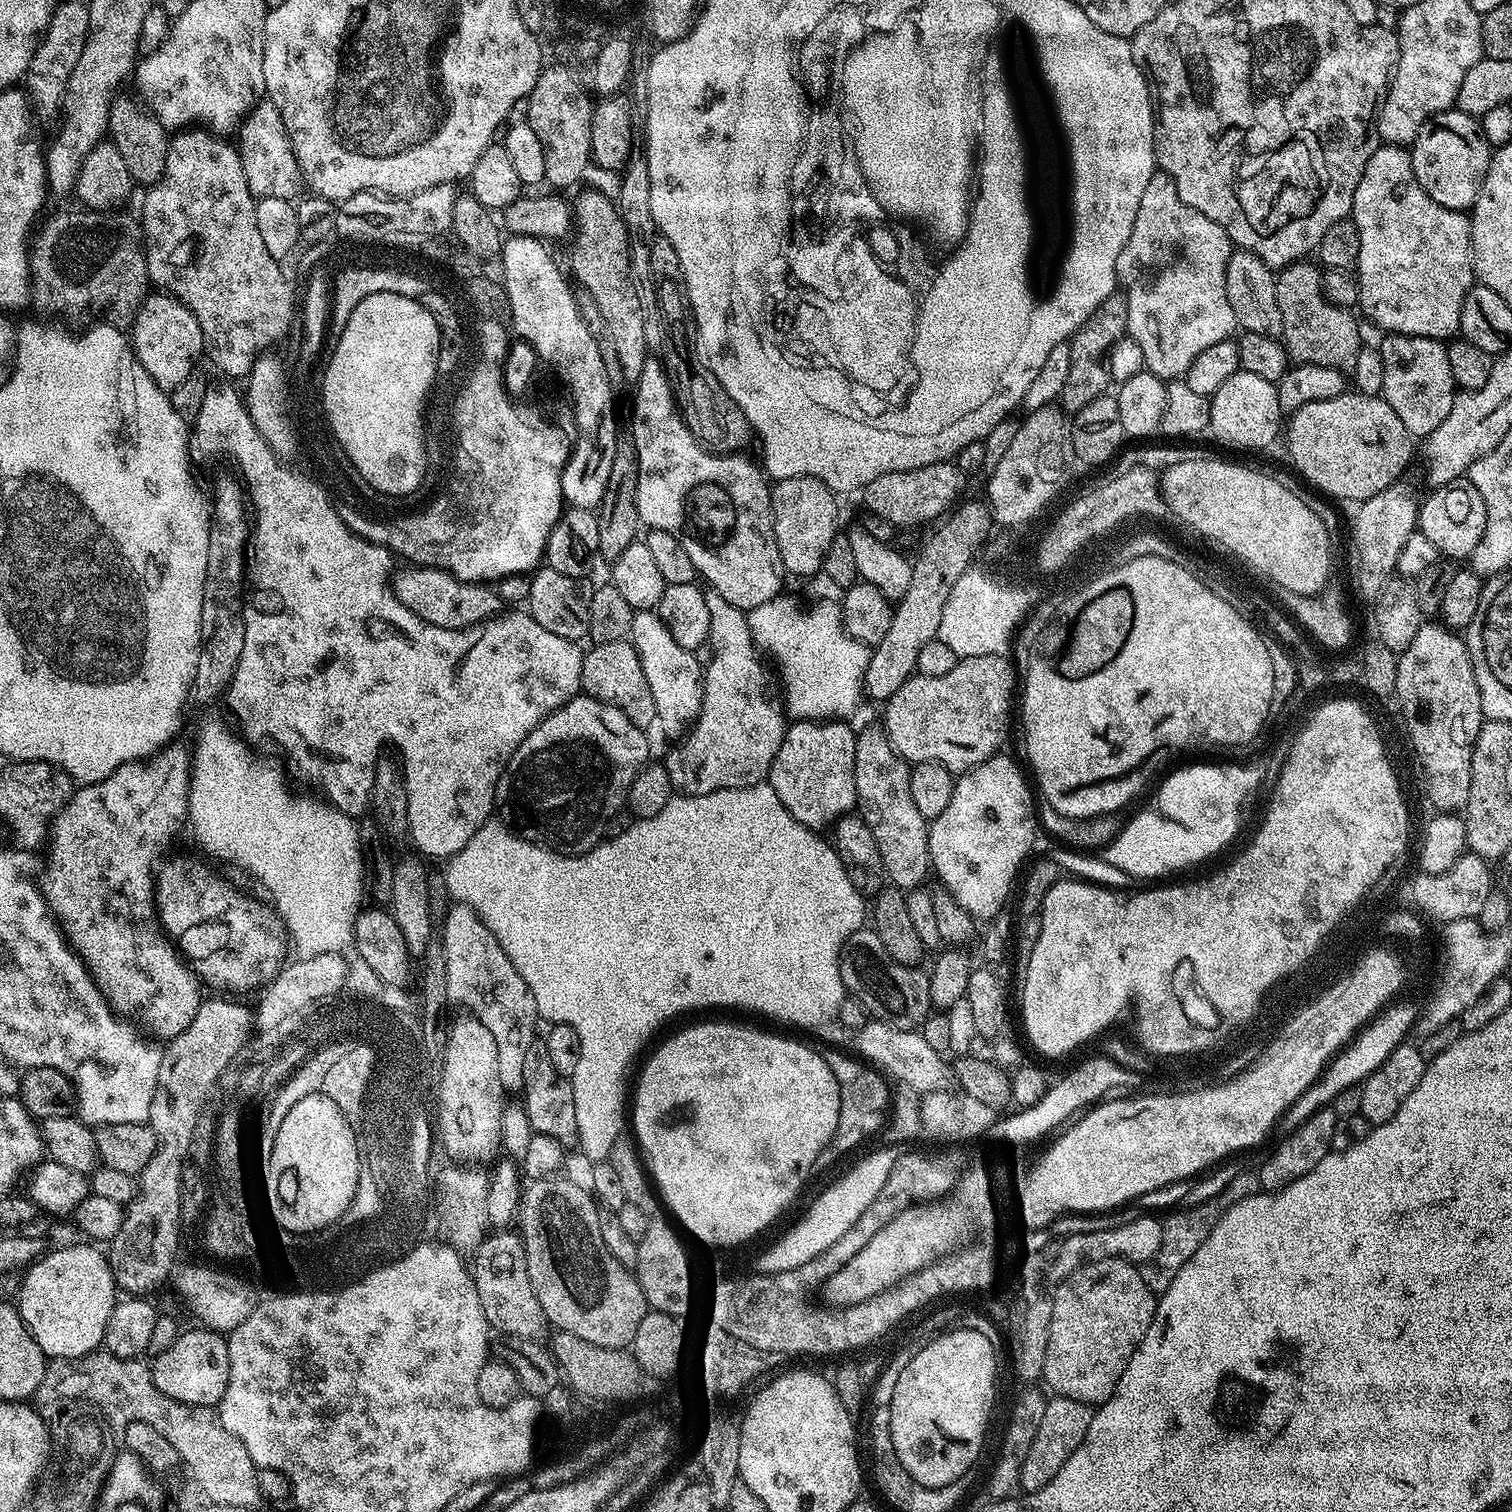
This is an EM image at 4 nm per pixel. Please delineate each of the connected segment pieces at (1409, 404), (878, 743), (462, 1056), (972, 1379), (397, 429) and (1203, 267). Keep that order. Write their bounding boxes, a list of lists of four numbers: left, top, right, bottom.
[[1378,334,1458,438],[854,727,930,892],[435,1014,506,1166],[887,1333,998,1488],[326,292,440,496],[1116,170,1237,382]]

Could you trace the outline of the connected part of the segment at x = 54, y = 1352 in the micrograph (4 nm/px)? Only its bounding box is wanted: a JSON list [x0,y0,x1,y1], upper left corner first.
[19,1244,118,1360]

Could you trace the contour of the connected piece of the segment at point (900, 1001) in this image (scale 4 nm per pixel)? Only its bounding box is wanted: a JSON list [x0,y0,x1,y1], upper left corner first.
[840,927,930,1030]

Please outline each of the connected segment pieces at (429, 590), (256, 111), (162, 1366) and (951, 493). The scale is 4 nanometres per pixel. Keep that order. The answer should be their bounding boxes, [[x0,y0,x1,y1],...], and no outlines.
[[394,567,502,628],[238,98,302,200],[151,1326,230,1408],[862,462,965,524]]

